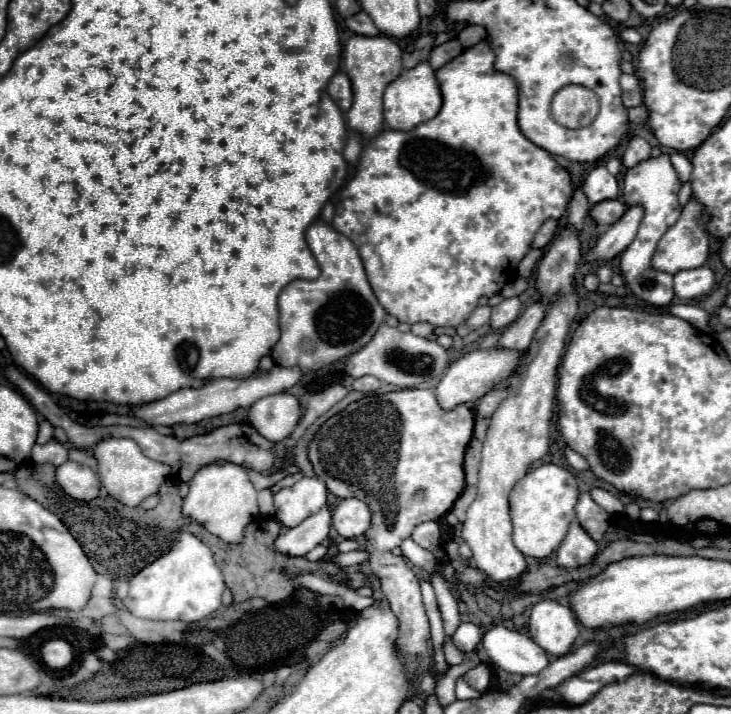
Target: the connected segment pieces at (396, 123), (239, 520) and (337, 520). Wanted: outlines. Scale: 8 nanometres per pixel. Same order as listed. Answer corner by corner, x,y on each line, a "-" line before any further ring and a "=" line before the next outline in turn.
421,62
411,70
403,70
397,80
393,80
383,96
383,114
385,122
393,130
413,130
413,126
427,122
441,110
441,90
435,80
435,70
429,62
=
209,464
201,468
191,484
189,494
183,500
183,516
189,522
197,522
205,526
211,534
229,544
243,542
245,526
253,520
253,510
257,508
257,490
253,488
247,472
237,464
=
345,498
333,510
333,528
343,538
363,536
371,526
371,510
363,500

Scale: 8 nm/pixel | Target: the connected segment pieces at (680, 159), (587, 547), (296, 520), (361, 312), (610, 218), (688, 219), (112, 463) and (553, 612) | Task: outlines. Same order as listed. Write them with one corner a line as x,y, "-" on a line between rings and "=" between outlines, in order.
671,152
671,164
673,164
681,184
685,184
689,180
689,176
691,176
691,162
687,160
687,156
681,154
681,152
=
571,522
565,540
559,544
555,552
557,556
555,562
559,566
569,566
569,568
583,566
585,562
593,560
593,554
597,554
597,542
593,542
593,538
585,534
579,522
=
301,478
289,488
275,494
275,516
287,526
295,528
311,514
327,504
327,486
319,478
=
313,222
305,236
319,262
321,276
317,280
293,280
279,294
281,338
271,352
277,366
297,366
303,374
331,366
361,350
387,316
367,282
363,262
349,238
325,222
=
603,200
595,204
591,216
597,224
615,224
625,214
625,210
627,206
621,200
=
691,198
689,204
683,208
679,220
659,240
659,246
651,260
651,266
655,270
667,272
667,274
677,274
681,270
703,266
707,260
707,254
709,254
709,234
703,230
705,220
707,220
707,216
703,212
703,206
695,198
=
129,438
101,440
93,448
93,456
97,460
97,474
101,478
103,490
109,496
113,496
115,500
123,502
125,506
139,506
143,502
143,498
159,492
159,486
165,482
165,478
169,474
169,466
147,458
141,452
141,448
137,446
137,442
133,442
=
543,600
531,608
529,636
551,656
565,656
579,634
577,620
569,606

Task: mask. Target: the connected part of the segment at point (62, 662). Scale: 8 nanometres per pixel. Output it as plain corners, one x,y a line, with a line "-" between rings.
53,638
49,640
49,658
43,656
45,662
49,662
49,668
53,670
63,670
71,664
73,660
73,648
71,644
67,644
65,640
59,640
59,638

